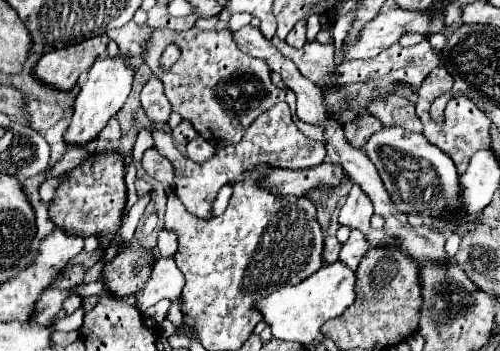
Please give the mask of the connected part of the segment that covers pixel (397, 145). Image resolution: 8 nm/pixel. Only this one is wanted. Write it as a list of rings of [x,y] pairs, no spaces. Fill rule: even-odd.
[[[396,126],[382,128],[368,138],[364,150],[378,168],[380,178],[400,212],[418,214],[422,218],[426,216],[444,218],[448,216],[450,210],[456,210],[456,220],[464,220],[464,224],[456,224],[454,228],[462,236],[466,232],[472,232],[472,228],[476,228],[476,220],[468,220],[466,216],[460,216],[460,200],[458,200],[460,182],[452,158],[446,156],[446,152],[442,152],[434,144],[430,144],[422,134],[414,134]]]

